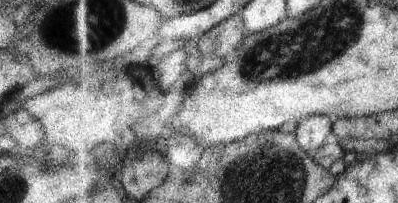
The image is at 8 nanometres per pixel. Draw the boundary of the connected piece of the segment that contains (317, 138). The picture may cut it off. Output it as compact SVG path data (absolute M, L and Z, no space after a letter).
M314 115L306 119L296 130L300 146L315 157L318 150L333 139L334 125L328 115Z

